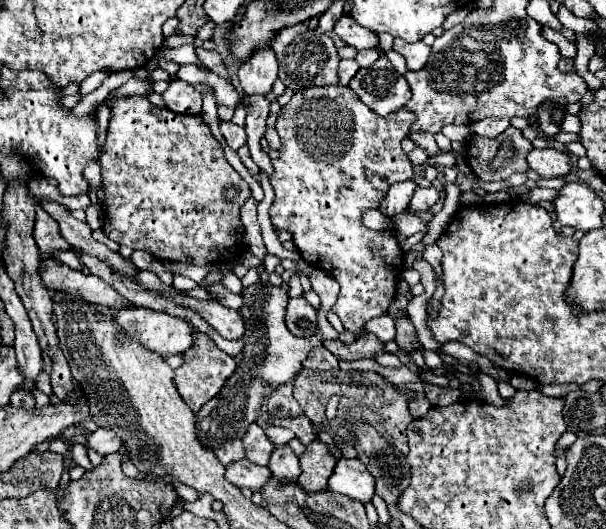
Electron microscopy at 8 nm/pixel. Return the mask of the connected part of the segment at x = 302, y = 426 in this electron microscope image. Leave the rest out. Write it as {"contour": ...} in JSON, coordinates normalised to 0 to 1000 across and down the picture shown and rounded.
{"contour":[[[446,786],[446,798],[455,802],[455,805],[469,805],[469,809],[479,809],[488,828],[508,843],[512,836],[518,836],[525,828],[525,817],[518,813],[518,802],[505,790],[505,786],[488,786],[488,790],[465,790],[465,794],[455,794]]]}

